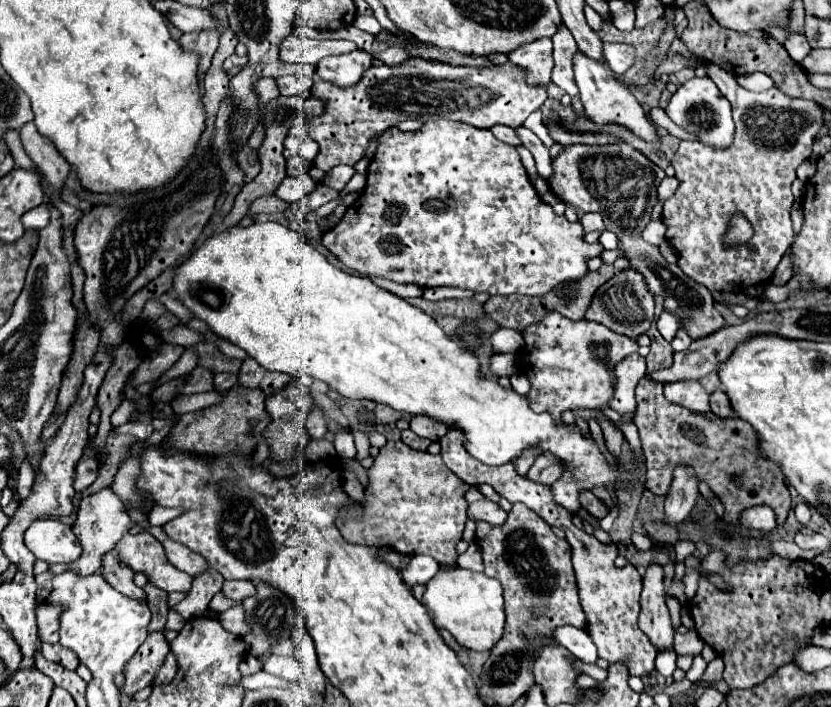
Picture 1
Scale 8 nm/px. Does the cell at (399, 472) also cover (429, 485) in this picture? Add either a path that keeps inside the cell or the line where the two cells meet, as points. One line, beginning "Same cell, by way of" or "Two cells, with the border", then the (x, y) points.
Same cell, by way of (407, 473)

